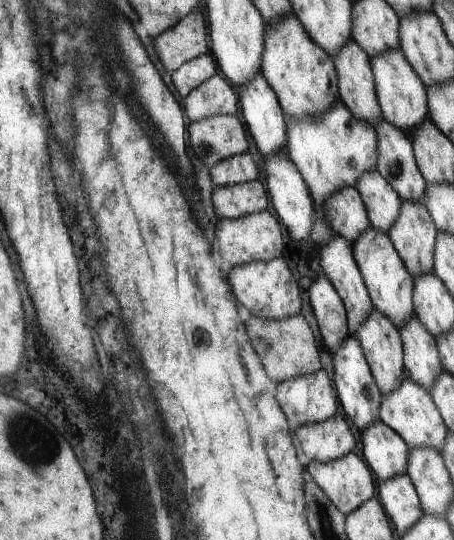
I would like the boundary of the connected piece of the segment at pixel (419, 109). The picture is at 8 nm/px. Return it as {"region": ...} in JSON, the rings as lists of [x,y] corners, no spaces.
{"region":[[[401,47],[390,50],[378,58],[371,58],[371,63],[383,117],[411,137],[411,132],[419,127],[430,113],[427,87],[422,82],[422,78],[418,77],[414,66],[407,61]]]}

